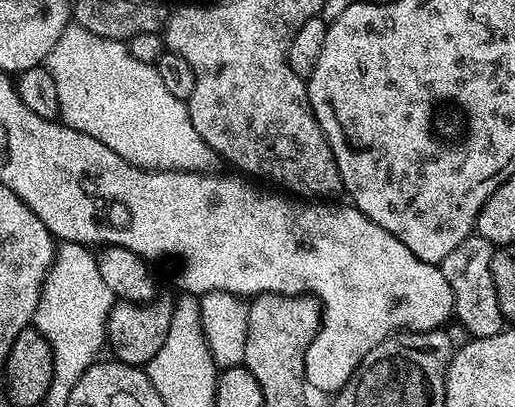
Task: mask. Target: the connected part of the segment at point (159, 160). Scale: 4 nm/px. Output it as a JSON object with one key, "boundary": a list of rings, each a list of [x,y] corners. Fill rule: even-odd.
{"boundary":[[[69,23],[58,43],[54,43],[46,68],[50,75],[54,75],[54,83],[58,86],[59,120],[72,129],[81,129],[86,135],[94,135],[94,139],[106,143],[110,151],[122,155],[122,159],[130,164],[140,169],[177,169],[187,173],[203,173],[217,168],[216,152],[204,142],[198,131],[194,131],[187,104],[174,99],[158,76],[155,65],[134,59],[125,42],[90,35],[86,27]]]}

